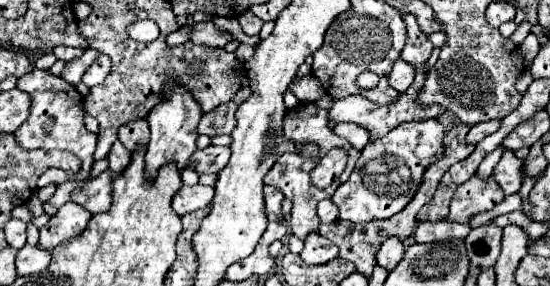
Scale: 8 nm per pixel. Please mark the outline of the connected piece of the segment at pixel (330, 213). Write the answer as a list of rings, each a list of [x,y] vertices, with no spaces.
[[[324,199],[318,203],[318,217],[322,223],[330,223],[338,219],[338,207],[332,203],[332,199]]]

